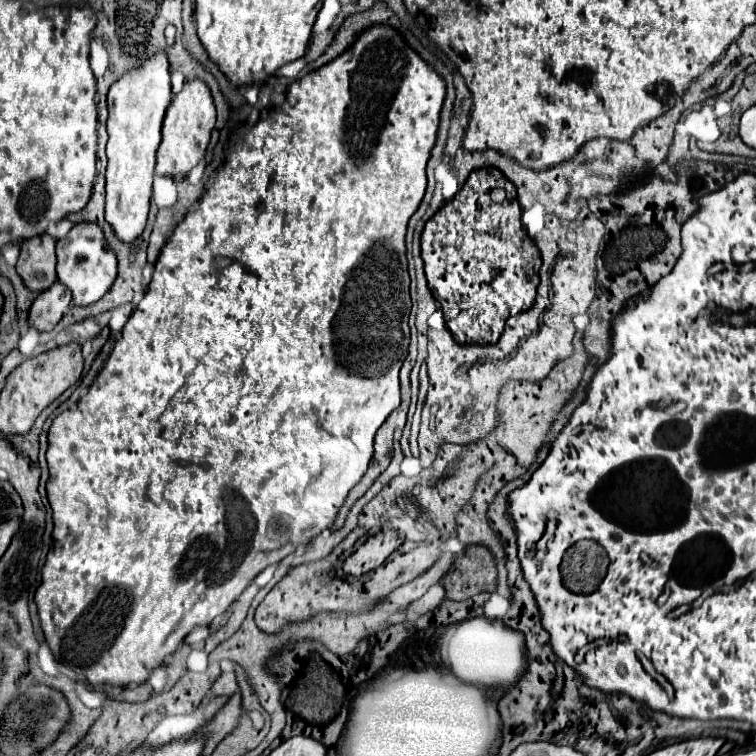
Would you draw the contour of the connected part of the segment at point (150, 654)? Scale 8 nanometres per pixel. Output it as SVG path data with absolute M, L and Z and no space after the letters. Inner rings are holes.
M373 26L373 28L365 30L365 34L361 34L357 44L353 44L345 54L341 54L333 62L325 64L323 68L307 74L305 78L301 78L301 80L297 80L289 86L285 104L277 112L271 112L265 120L261 120L261 126L257 126L257 124L253 126L253 128L261 128L261 142L245 142L245 130L237 128L231 134L231 144L225 150L227 160L225 160L223 170L217 174L215 184L203 194L203 198L199 202L199 208L193 214L187 214L177 224L171 238L163 246L163 250L159 254L159 260L155 262L153 280L151 280L143 300L139 302L137 310L127 320L127 324L123 328L123 334L117 340L111 356L107 358L107 362L103 366L103 370L99 372L95 382L91 384L89 392L79 398L77 410L65 410L53 420L53 424L49 428L49 446L47 446L47 466L49 466L47 500L49 500L51 510L53 510L53 548L51 548L47 560L45 560L43 570L41 570L41 586L35 592L35 604L37 604L37 612L39 612L39 620L41 620L45 640L49 644L55 660L69 666L73 672L85 676L87 684L91 684L91 686L111 684L111 686L127 688L127 686L137 686L137 684L147 682L149 674L157 666L161 666L165 662L165 658L169 654L173 654L183 644L185 636L195 626L209 626L209 622L215 616L223 614L231 606L231 602L249 586L249 582L259 572L263 572L271 564L281 562L285 556L293 554L295 548L303 540L311 540L311 538L319 536L325 528L331 528L335 518L337 518L339 508L343 506L343 502L349 494L349 490L367 472L369 460L373 456L375 432L385 422L385 418L399 406L399 370L401 370L403 360L407 358L407 346L409 346L407 318L409 318L409 312L411 312L409 274L407 274L407 258L405 258L405 230L407 230L409 218L415 214L415 210L419 208L419 204L423 200L423 194L425 194L425 186L427 186L425 166L427 166L429 152L431 152L431 148L435 144L435 138L437 138L439 110L441 110L443 98L445 98L443 78L439 74L435 74L433 68L427 66L415 50L411 50L407 46L403 36L397 30L393 30L391 26ZM211 256L225 256L225 258L231 260L231 266L225 266L215 274L215 272L211 272Z

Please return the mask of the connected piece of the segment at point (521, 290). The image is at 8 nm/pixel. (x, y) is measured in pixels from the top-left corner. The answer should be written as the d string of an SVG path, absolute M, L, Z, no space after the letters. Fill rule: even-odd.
M497 168L473 170L455 198L445 202L445 206L427 220L421 234L421 258L425 262L427 286L435 294L435 300L441 304L445 324L457 344L495 344L505 328L507 318L529 310L535 302L541 256L521 226L521 208L517 202L515 186ZM493 188L505 190L507 198L501 204L491 200Z

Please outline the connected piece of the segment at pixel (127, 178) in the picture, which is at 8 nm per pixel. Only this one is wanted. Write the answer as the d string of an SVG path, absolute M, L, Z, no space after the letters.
M157 52L141 64L141 68L129 70L119 78L107 94L109 118L107 118L107 202L105 202L105 220L115 232L115 236L133 244L145 224L153 194L153 168L155 154L161 142L161 126L165 112L171 104L171 86L169 86L169 62L165 52Z

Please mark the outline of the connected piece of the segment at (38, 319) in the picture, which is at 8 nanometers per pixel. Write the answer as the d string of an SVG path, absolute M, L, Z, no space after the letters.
M55 282L49 290L37 294L29 308L29 326L39 332L51 332L69 306L71 292Z

